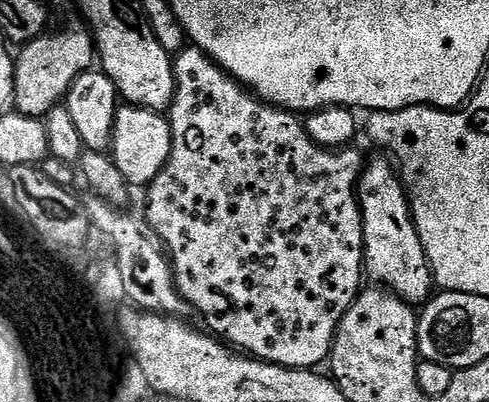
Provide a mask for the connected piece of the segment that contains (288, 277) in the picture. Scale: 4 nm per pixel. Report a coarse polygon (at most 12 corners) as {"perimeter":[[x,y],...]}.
{"perimeter":[[196,46],[146,187],[217,339],[329,361],[366,274],[356,148]]}

